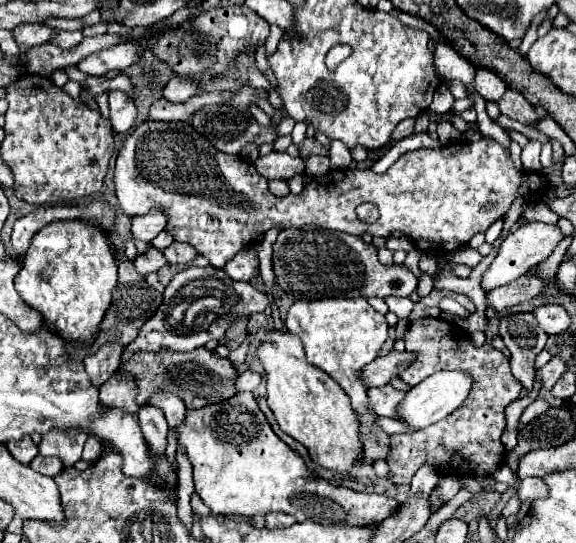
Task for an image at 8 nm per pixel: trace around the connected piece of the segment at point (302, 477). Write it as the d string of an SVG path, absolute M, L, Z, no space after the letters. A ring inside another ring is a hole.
M239 393L223 403L207 405L205 409L193 409L185 413L185 421L175 429L177 445L183 449L187 459L193 465L193 481L195 491L203 499L203 503L211 509L213 515L241 515L241 517L253 517L253 515L267 515L271 511L281 511L293 515L297 521L317 521L325 525L379 525L385 521L385 517L391 517L397 513L397 501L389 499L385 495L377 493L359 493L345 487L329 485L323 479L309 477L309 469L305 461L289 449L271 429L265 415L257 407L257 401L253 393Z

